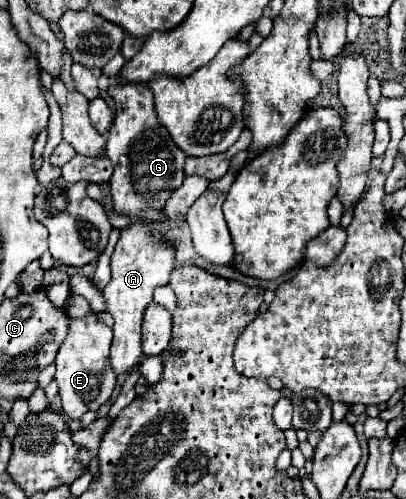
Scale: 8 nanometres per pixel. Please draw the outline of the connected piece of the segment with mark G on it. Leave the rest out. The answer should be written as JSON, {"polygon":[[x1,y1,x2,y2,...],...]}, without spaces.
{"polygon":[[119,77,109,83,109,95,115,101,115,119,107,137,107,157,113,163,111,197,115,211,127,217,155,217,165,207,173,191,183,183,185,153,171,141,171,135,159,125,153,93,147,85,123,85]]}

